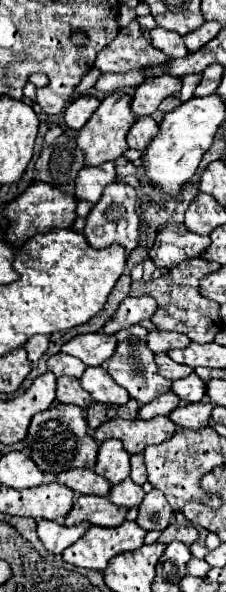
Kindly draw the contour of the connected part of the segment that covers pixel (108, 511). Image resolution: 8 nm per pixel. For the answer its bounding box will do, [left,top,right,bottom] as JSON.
[64,495,128,527]

